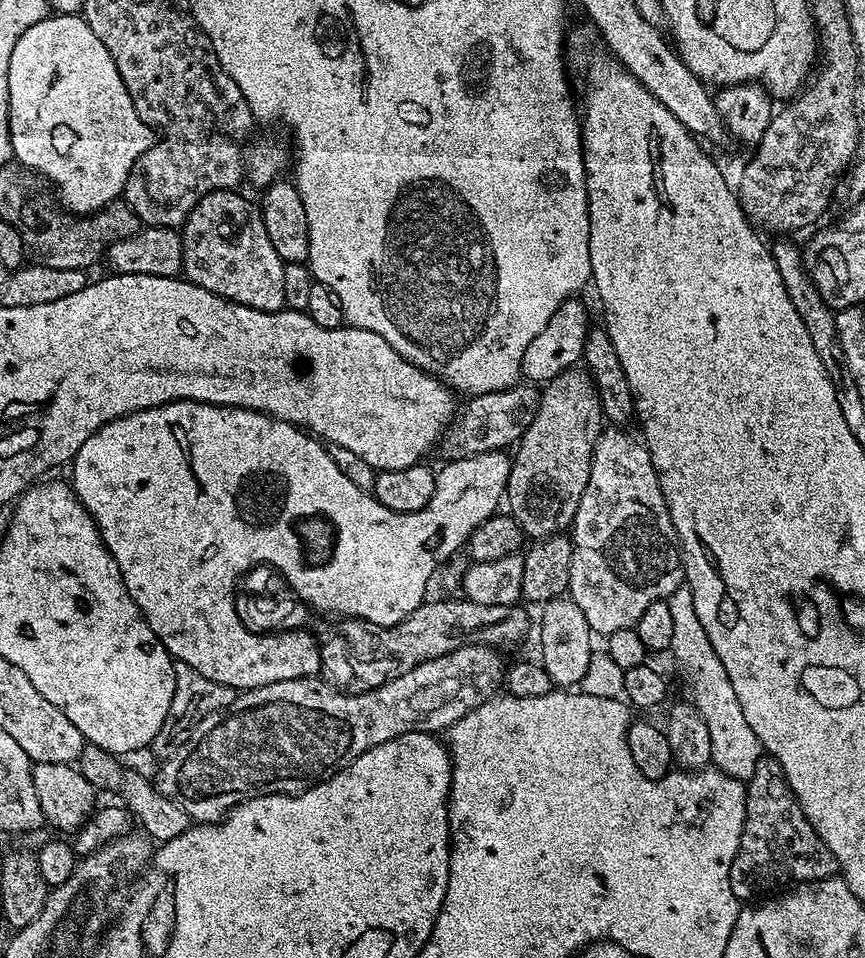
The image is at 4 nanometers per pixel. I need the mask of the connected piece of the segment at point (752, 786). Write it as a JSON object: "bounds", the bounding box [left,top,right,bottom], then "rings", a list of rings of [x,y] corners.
{"bounds":[730,755,837,902],"rings":[[[762,755],[753,776],[746,781],[746,822],[738,854],[730,866],[730,890],[741,902],[748,902],[759,897],[759,892],[771,893],[785,886],[828,880],[837,872],[834,854],[830,854],[806,814],[802,814],[802,806],[798,806],[782,766],[774,757]]]}

